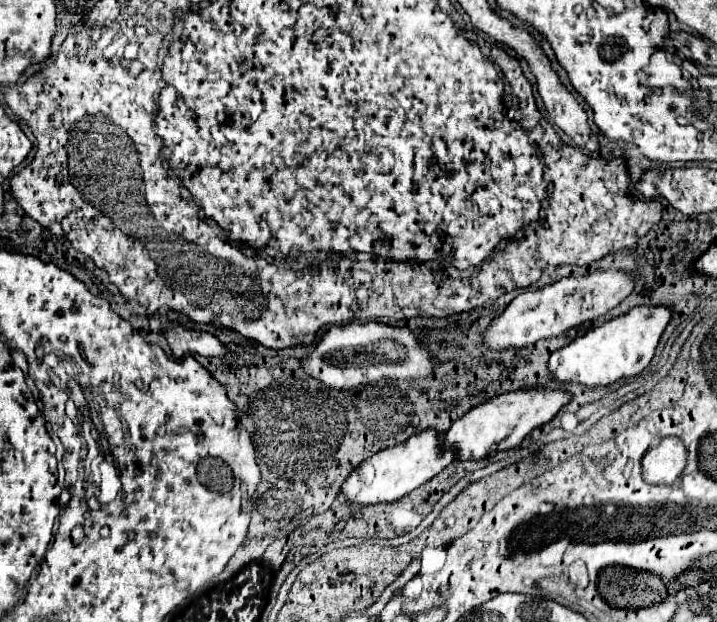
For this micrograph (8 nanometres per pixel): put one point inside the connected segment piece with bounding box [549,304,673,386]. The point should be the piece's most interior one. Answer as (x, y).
(621, 347)

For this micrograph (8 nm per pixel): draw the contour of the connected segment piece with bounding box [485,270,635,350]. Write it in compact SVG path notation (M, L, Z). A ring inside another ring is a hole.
M595 270L579 278L561 278L537 290L527 290L519 294L505 312L493 320L485 332L485 342L491 350L507 350L509 346L529 346L537 340L559 336L583 322L589 322L619 302L623 302L635 288L635 278L625 270Z

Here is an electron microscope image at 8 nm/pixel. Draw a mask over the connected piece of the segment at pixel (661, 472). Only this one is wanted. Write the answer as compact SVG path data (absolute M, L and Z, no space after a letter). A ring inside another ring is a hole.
M663 438L657 446L651 446L643 460L641 460L641 468L643 468L643 480L649 484L669 484L669 480L677 480L679 474L685 468L685 460L687 460L687 450L683 446L683 442L679 438Z

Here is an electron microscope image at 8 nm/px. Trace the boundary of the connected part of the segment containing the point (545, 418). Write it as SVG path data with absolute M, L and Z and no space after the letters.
M521 388L499 394L475 406L463 418L453 422L453 426L445 434L445 448L455 448L457 452L455 460L467 460L467 458L479 460L479 458L487 458L493 452L517 448L529 432L551 422L553 416L565 404L569 404L569 400L571 400L569 392L551 390L551 388Z

